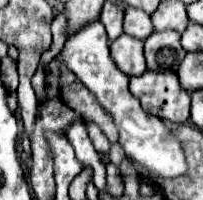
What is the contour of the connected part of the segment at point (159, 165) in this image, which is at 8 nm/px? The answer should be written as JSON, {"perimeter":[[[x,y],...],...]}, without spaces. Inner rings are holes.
{"perimeter":[[[91,21],[83,25],[79,31],[75,31],[61,51],[61,59],[69,69],[83,81],[83,85],[95,95],[97,103],[111,115],[117,131],[119,131],[119,145],[123,147],[125,155],[139,163],[145,173],[141,173],[141,179],[147,181],[161,181],[161,179],[175,179],[179,175],[187,173],[187,159],[181,147],[181,141],[175,137],[173,129],[145,113],[139,105],[139,101],[129,93],[129,77],[117,69],[109,55],[109,41],[107,33],[101,21]]]}

